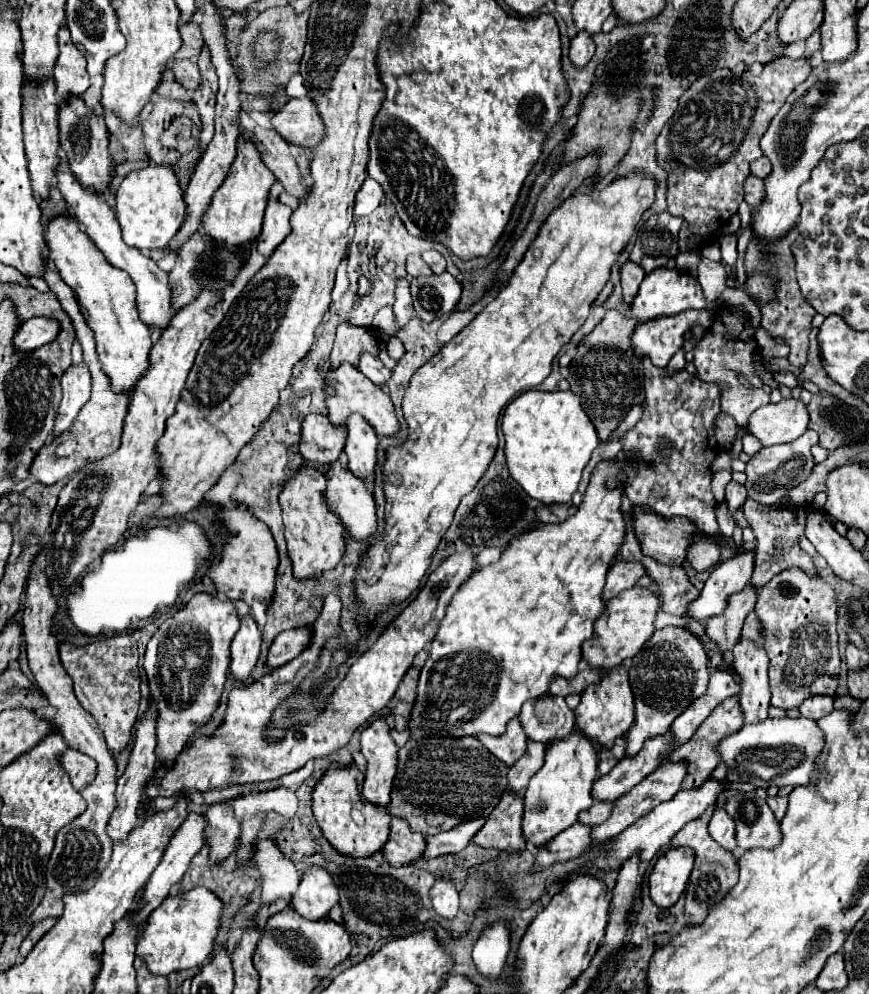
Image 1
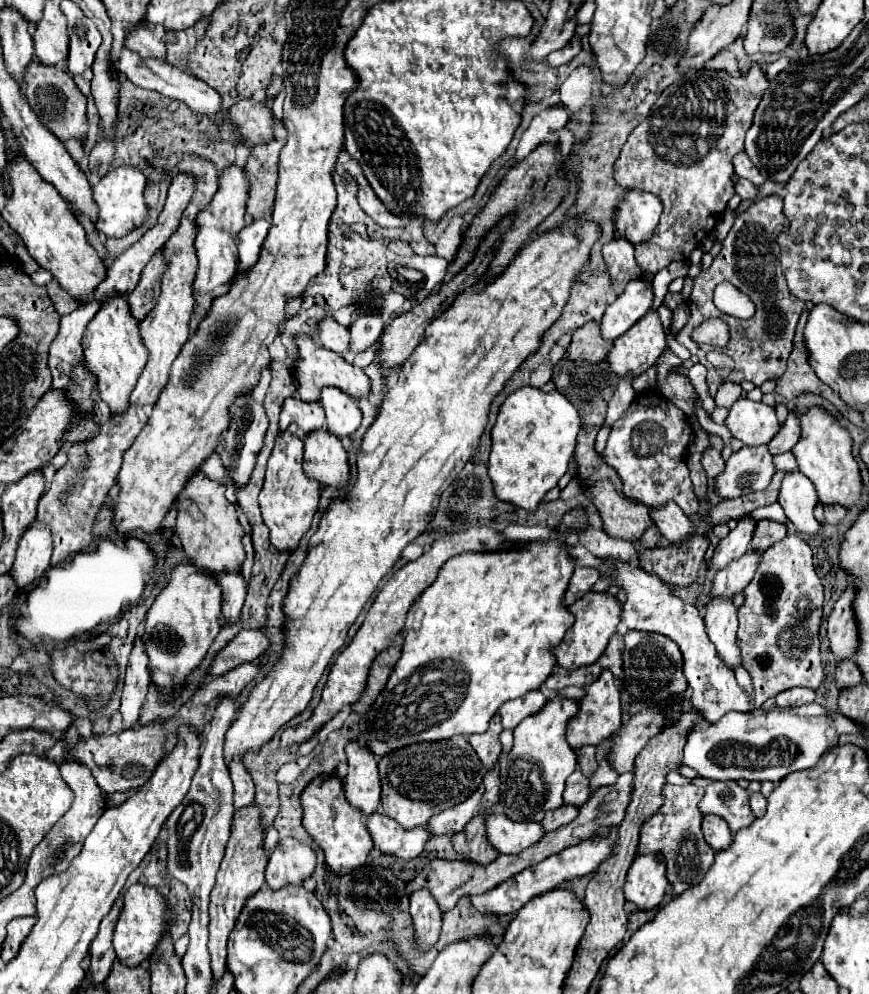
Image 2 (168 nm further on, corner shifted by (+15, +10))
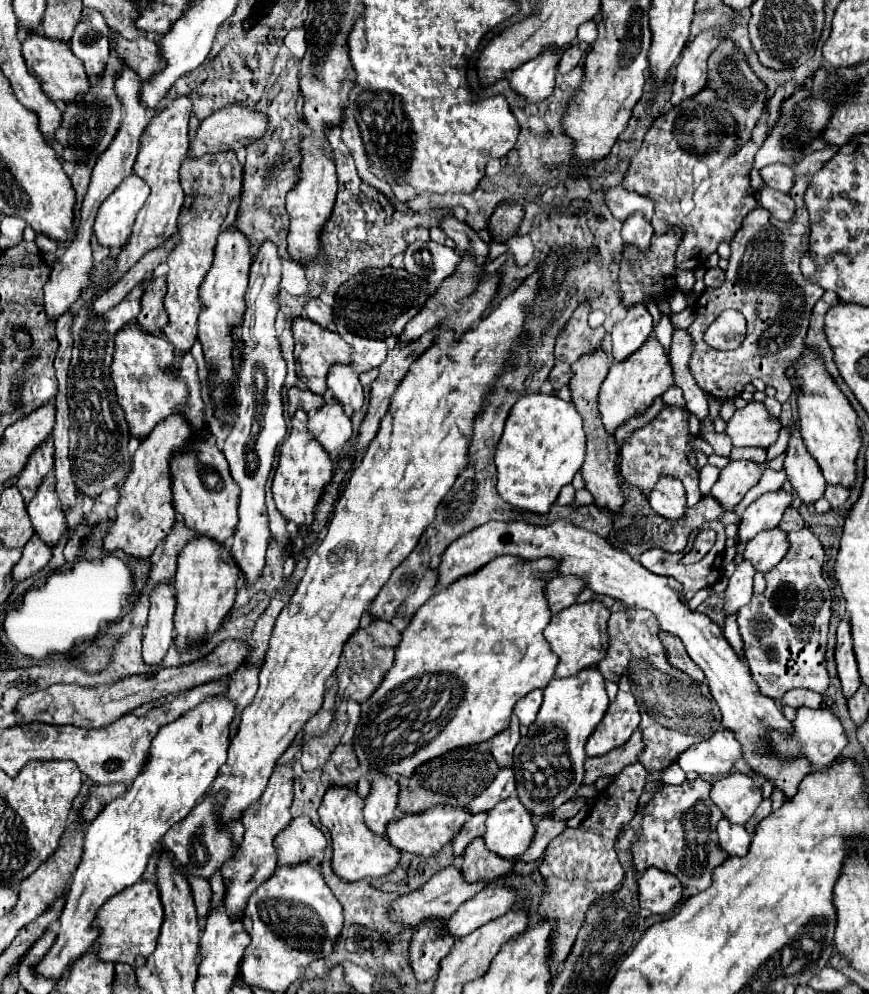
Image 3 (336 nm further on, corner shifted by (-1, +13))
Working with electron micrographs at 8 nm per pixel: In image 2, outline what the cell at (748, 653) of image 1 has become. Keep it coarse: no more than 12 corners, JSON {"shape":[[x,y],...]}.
{"shape":[[732,598],[706,604],[706,634],[728,666],[740,664]]}

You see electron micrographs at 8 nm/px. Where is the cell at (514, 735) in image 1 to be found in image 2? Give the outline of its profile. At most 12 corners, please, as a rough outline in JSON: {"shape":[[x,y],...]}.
{"shape":[[500,716],[482,734],[468,736],[486,770],[492,770],[502,746]]}

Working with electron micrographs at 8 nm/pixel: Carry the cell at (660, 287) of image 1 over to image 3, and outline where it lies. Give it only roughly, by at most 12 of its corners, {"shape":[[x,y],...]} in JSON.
{"shape":[[632,305],[612,327],[612,355],[622,361],[652,333],[646,305]]}

